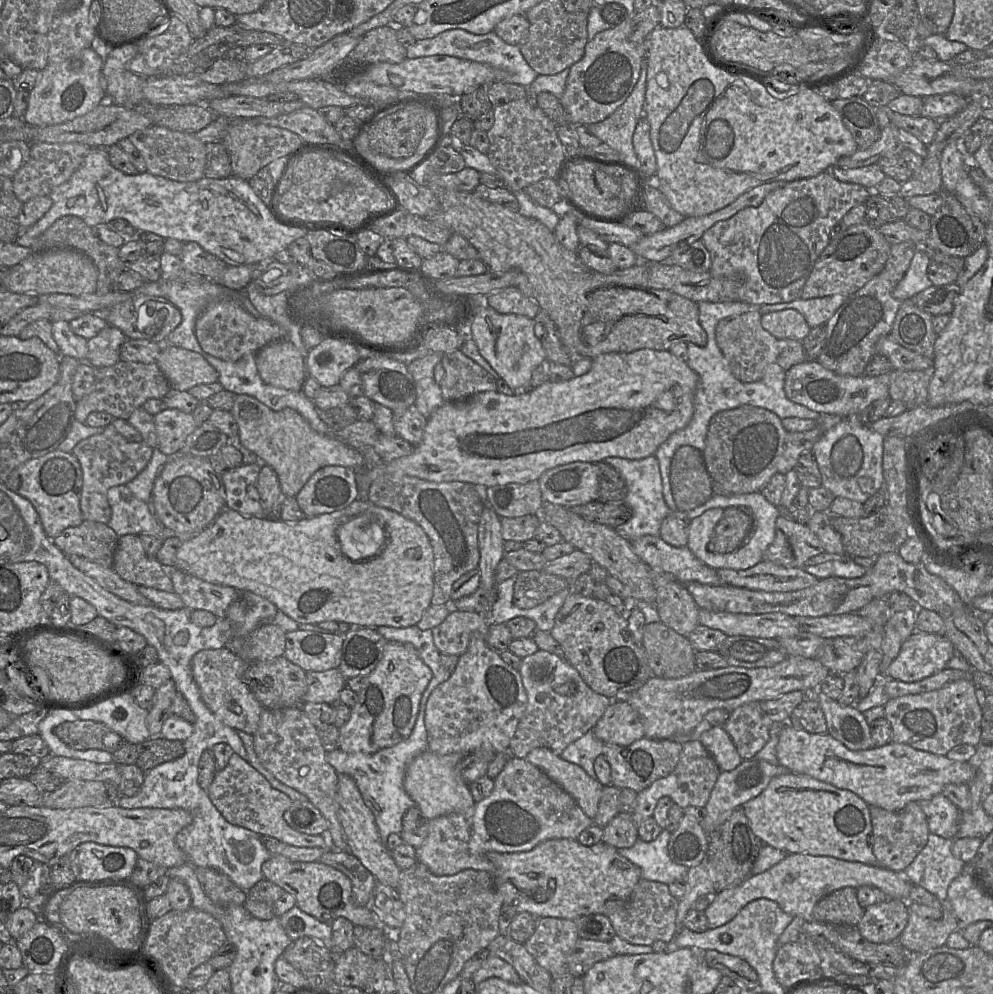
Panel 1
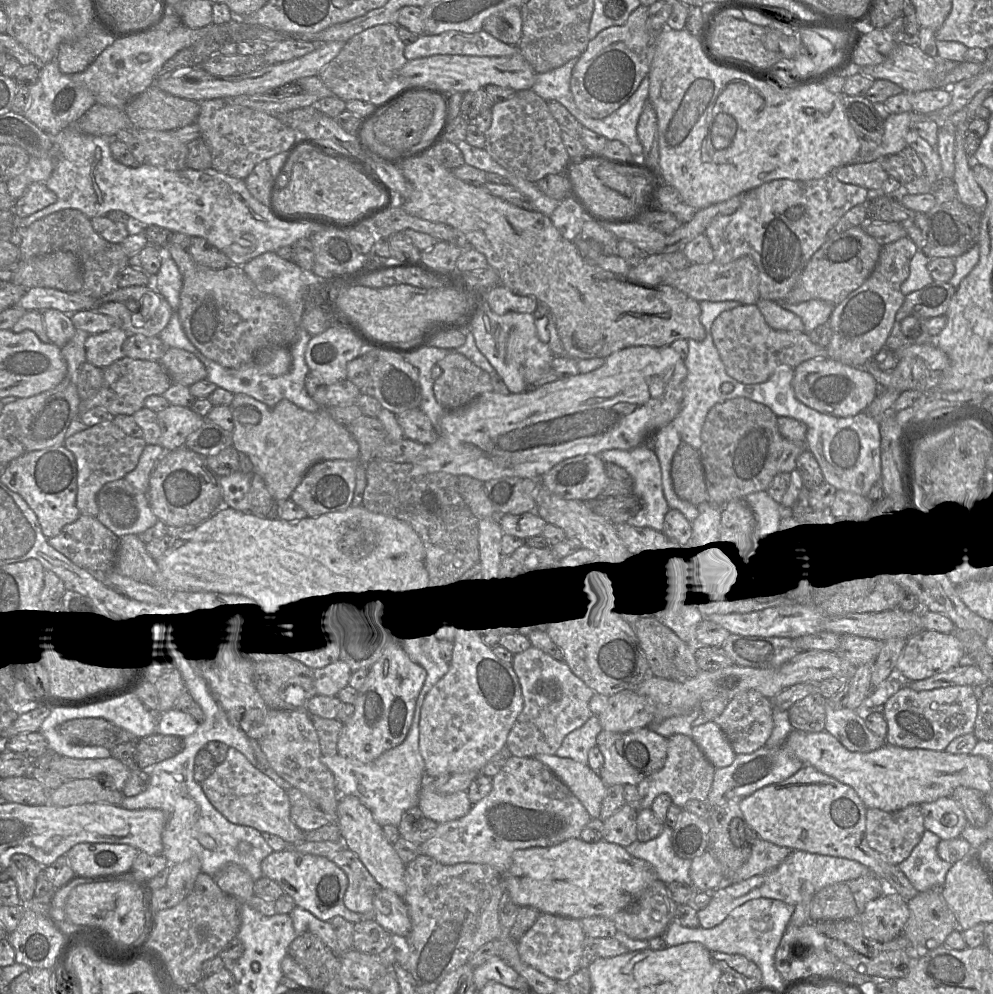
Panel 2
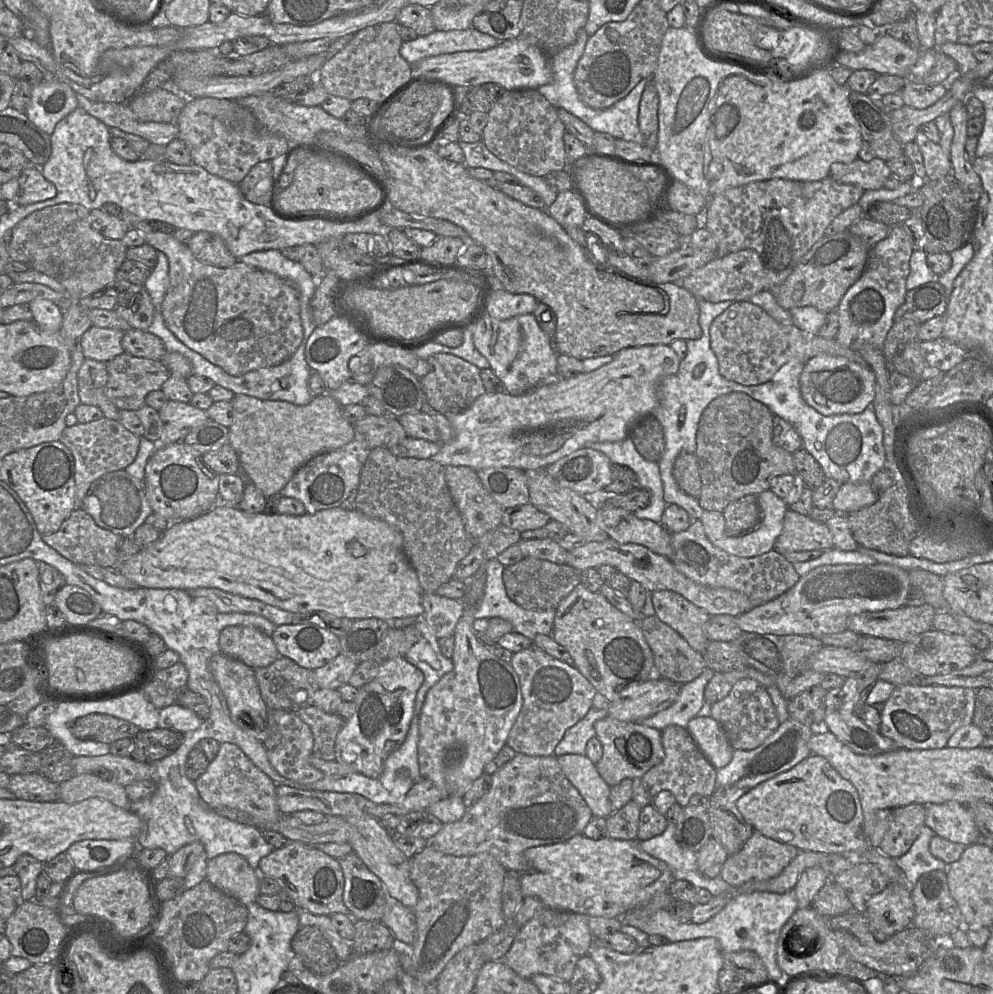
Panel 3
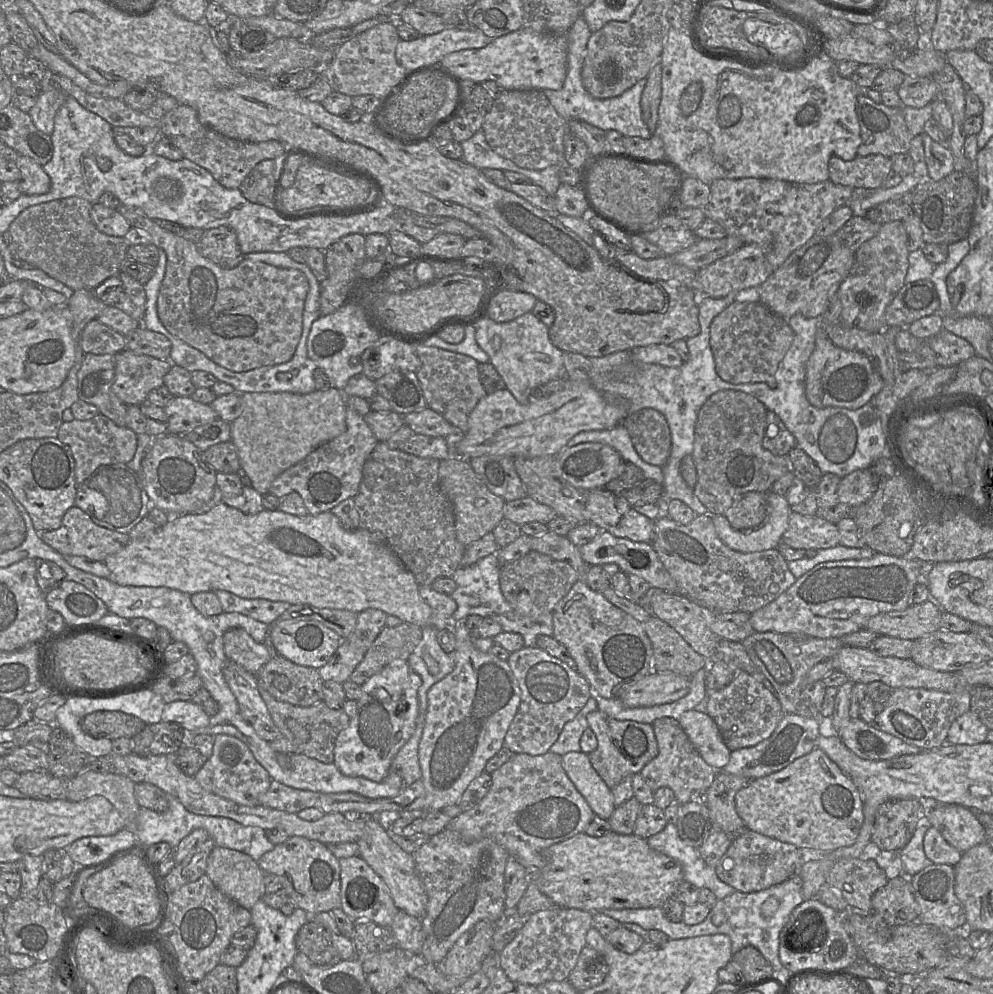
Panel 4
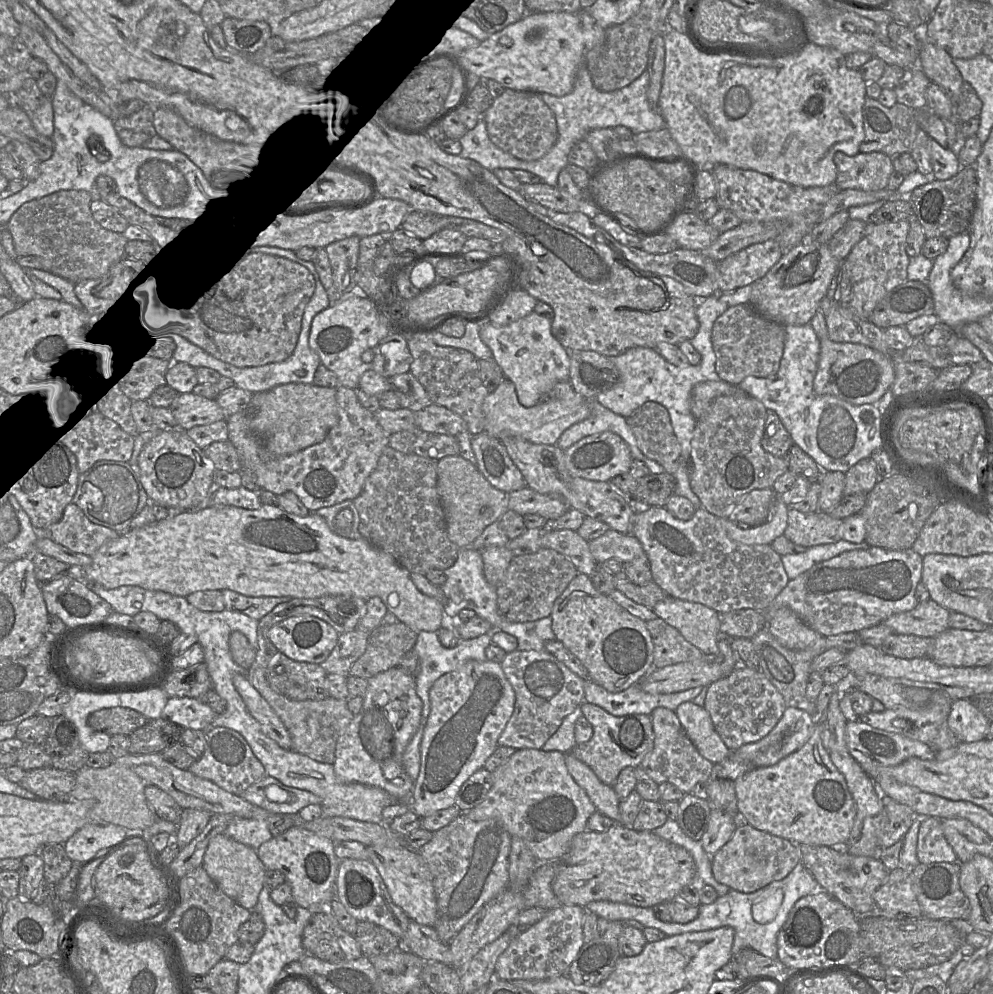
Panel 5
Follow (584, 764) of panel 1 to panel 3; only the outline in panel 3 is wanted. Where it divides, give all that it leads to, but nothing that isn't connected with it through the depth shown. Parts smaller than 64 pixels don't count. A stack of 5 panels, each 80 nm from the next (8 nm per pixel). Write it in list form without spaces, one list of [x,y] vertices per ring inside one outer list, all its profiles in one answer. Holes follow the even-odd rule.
[[[591,707],[588,713],[574,726],[566,730],[562,740],[555,747],[556,757],[564,754],[586,755],[588,741],[596,736],[595,723],[608,716],[608,710]]]

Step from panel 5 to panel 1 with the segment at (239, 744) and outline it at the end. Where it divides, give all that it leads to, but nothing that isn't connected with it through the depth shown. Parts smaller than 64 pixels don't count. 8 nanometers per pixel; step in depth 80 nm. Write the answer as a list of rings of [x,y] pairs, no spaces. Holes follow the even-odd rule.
[[[235,752],[230,757],[227,766],[216,773],[207,789],[207,794],[223,817],[233,825],[251,830],[259,836],[276,838],[291,846],[316,847],[327,852],[334,849],[330,839],[328,839],[327,830],[321,835],[311,836],[290,828],[285,822],[283,814],[290,807],[292,801],[287,795],[274,789],[265,777]]]

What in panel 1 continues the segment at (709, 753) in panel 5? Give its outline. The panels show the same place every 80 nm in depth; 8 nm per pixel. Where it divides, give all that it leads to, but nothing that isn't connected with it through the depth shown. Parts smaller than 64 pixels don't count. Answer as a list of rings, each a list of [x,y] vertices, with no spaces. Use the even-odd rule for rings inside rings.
[[[712,726],[702,733],[700,742],[714,758],[721,771],[731,771],[742,762],[733,741],[722,727]]]

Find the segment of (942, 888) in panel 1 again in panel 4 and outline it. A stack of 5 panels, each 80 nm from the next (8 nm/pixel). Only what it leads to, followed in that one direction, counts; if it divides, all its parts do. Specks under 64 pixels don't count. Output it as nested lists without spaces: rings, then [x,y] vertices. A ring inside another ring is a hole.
[[[923,819],[907,845],[900,851],[901,873],[907,878],[911,878],[919,871],[933,864],[929,860],[923,849],[923,840],[927,829],[930,827],[928,821]]]

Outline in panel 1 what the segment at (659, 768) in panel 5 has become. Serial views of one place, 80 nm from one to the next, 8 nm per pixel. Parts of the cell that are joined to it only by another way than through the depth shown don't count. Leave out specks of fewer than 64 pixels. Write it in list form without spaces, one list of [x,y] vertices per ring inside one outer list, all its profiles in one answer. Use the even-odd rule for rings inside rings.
[[[700,741],[683,743],[679,761],[673,772],[638,792],[637,805],[632,814],[636,826],[647,818],[653,817],[657,802],[662,797],[671,798],[673,803],[682,809],[688,806],[705,807],[720,772],[716,761]]]

